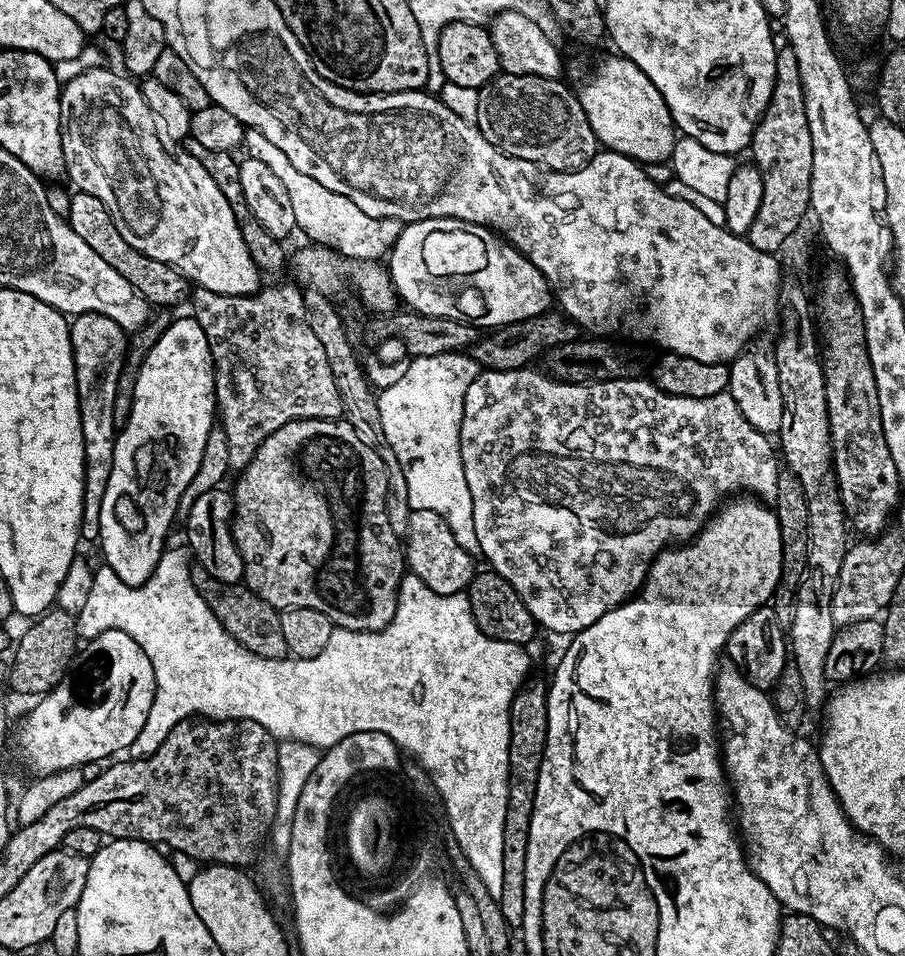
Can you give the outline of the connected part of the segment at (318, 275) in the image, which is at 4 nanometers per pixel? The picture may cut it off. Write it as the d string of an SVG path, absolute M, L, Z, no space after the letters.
M307 246L296 257L291 257L290 264L296 267L295 279L301 285L307 286L309 289L322 292L329 298L336 298L336 295L343 290L344 287L353 288L356 296L372 311L372 314L388 314L397 307L398 297L392 279L388 273L387 267L379 260L351 260L345 256L341 256L332 248L323 246Z

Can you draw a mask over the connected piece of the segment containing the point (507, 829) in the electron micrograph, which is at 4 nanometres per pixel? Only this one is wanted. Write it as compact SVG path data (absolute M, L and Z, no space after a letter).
M529 678L520 685L510 702L510 746L508 747L508 793L506 822L502 830L502 894L498 897L508 927L519 929L526 910L526 846L530 818L534 814L536 783L546 746L548 684Z

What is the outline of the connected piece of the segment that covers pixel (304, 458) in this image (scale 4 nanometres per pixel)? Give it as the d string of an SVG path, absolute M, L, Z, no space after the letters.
M295 420L286 422L266 442L262 442L254 458L239 473L236 488L232 492L234 511L232 514L232 537L242 554L244 563L243 583L258 598L265 600L271 608L283 610L285 608L309 608L322 610L326 618L330 618L333 625L346 630L359 632L377 632L382 630L394 618L396 599L400 588L400 579L406 575L406 557L402 547L402 540L394 530L390 518L386 518L386 498L388 497L388 479L386 466L382 466L382 458L362 438L358 438L356 428L350 426L347 420Z

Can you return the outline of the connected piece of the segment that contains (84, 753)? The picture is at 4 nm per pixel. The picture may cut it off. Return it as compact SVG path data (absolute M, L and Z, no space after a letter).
M106 630L91 637L88 645L77 651L76 659L64 681L52 692L39 697L28 712L28 717L20 724L20 752L24 760L33 768L33 773L49 776L51 772L61 772L67 768L80 768L86 764L96 764L107 756L115 757L123 753L138 738L138 730L146 726L146 714L150 714L150 702L154 702L154 674L150 658L122 630Z

